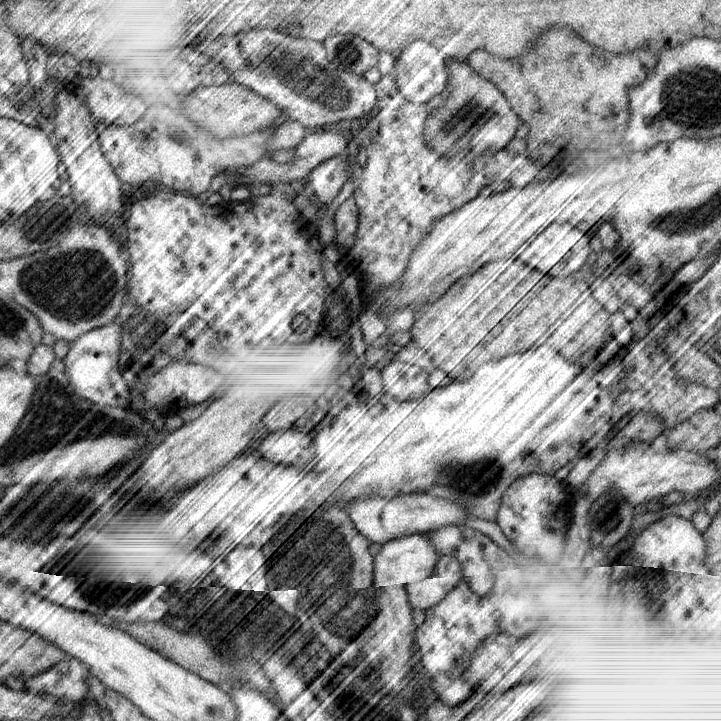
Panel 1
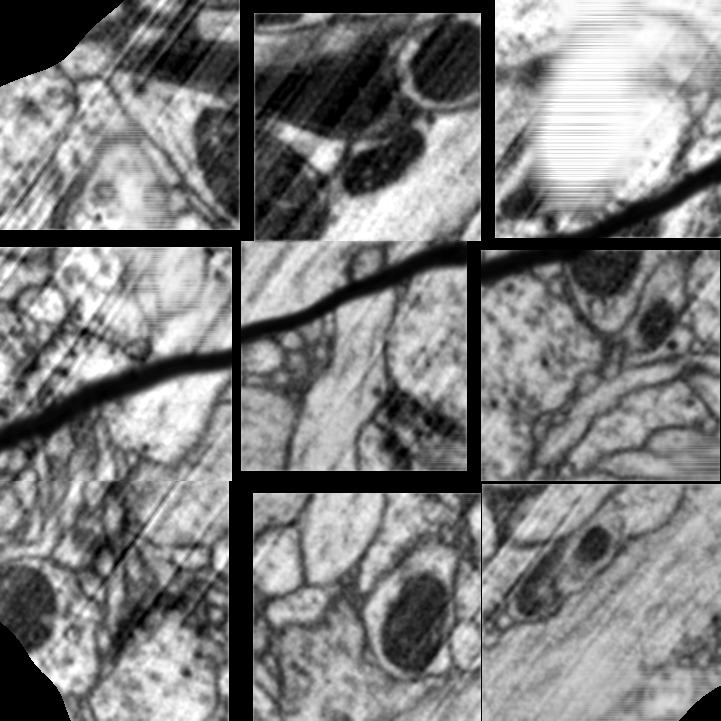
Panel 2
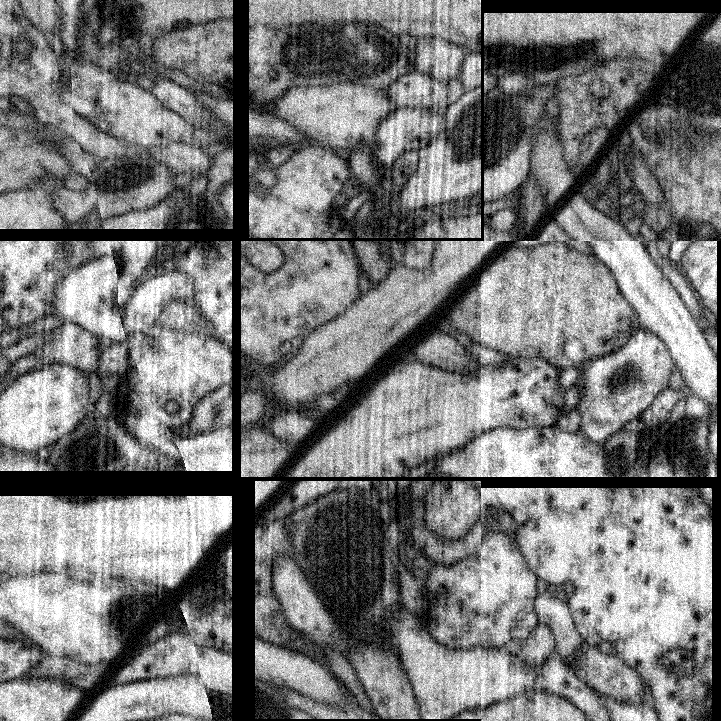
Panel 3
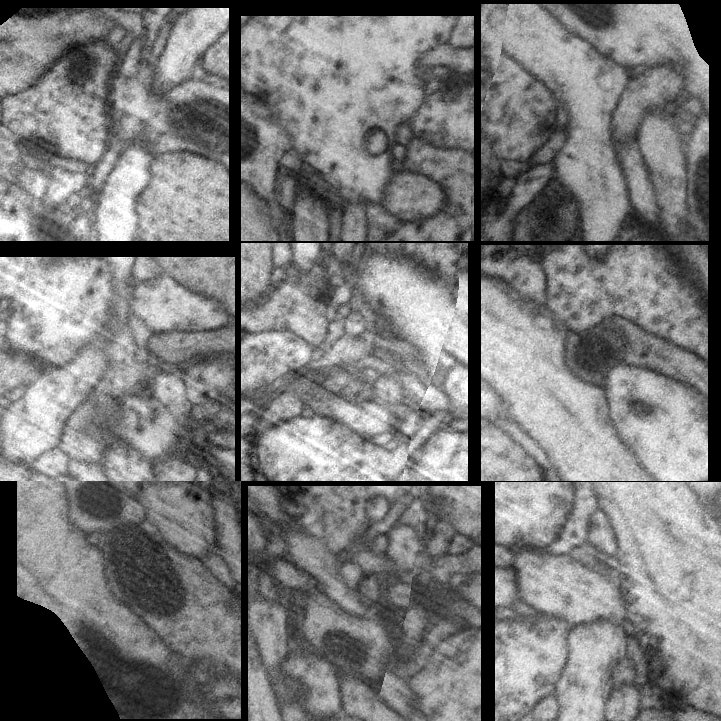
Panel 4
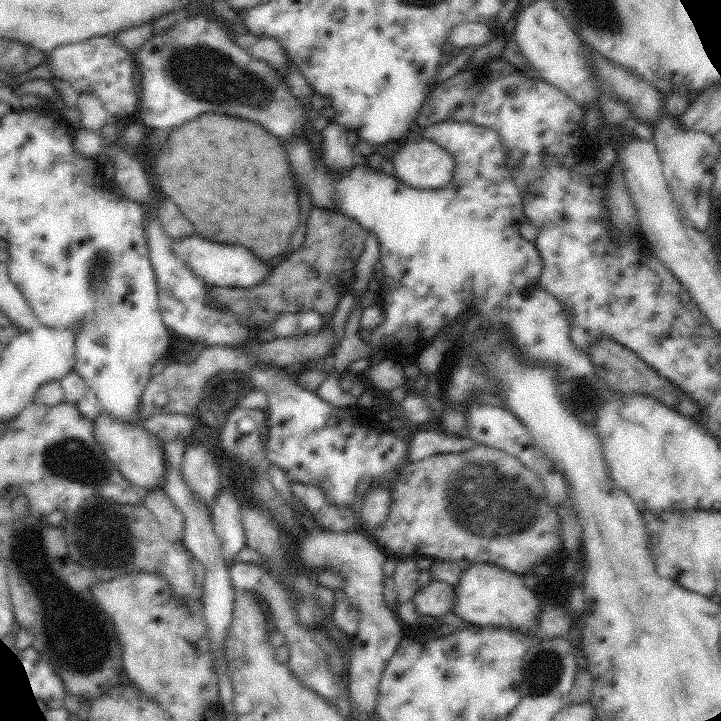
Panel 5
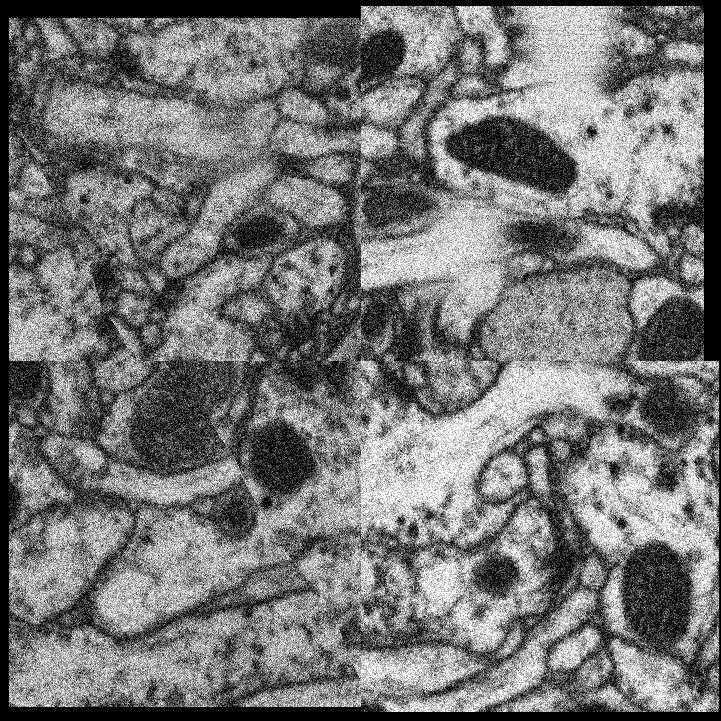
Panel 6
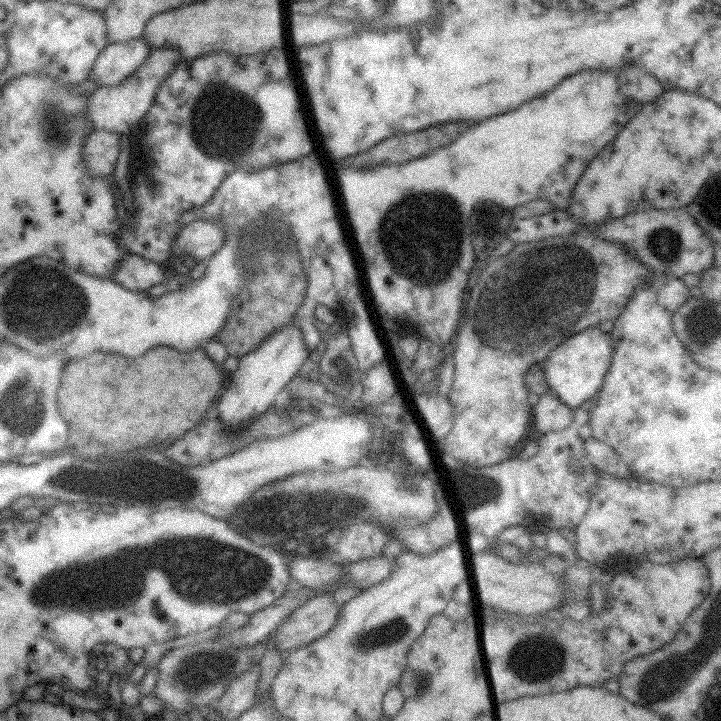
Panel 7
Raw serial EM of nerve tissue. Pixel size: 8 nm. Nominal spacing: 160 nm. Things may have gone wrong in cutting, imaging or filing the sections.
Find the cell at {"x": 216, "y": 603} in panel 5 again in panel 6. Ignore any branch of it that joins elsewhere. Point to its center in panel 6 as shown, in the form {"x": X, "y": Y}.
{"x": 296, "y": 141}

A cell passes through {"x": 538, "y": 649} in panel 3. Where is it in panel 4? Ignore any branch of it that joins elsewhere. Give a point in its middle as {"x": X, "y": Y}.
{"x": 462, "y": 60}

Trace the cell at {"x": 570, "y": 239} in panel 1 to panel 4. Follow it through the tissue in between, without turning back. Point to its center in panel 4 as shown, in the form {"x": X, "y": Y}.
{"x": 164, "y": 304}

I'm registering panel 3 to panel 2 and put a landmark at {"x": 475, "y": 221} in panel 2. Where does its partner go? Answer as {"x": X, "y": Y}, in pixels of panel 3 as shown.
{"x": 183, "y": 433}

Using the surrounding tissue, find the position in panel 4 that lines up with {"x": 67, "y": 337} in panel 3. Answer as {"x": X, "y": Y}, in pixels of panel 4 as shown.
{"x": 517, "y": 614}

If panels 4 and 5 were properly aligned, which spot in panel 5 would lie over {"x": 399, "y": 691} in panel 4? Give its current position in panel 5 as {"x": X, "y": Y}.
{"x": 355, "y": 702}

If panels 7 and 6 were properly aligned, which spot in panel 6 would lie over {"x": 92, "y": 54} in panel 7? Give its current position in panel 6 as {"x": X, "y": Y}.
{"x": 617, "y": 653}

